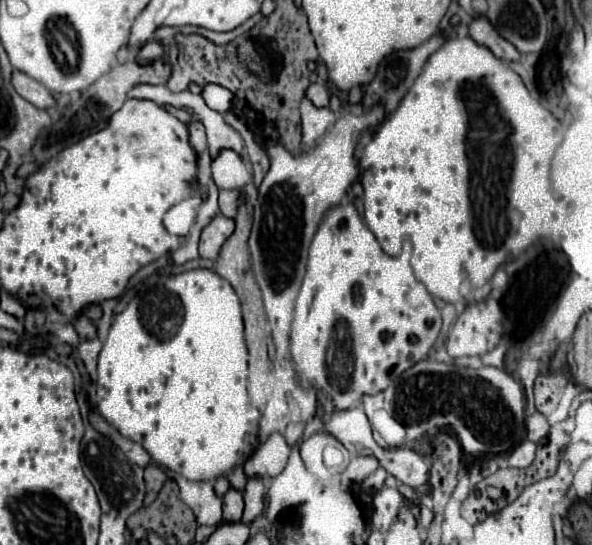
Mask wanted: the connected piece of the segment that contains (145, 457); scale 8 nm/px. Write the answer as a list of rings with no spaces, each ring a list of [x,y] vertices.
[[[129,443],[129,445],[131,445],[131,447],[129,447],[129,451],[125,453],[125,455],[127,455],[127,459],[129,459],[131,463],[139,465],[139,467],[147,467],[147,465],[151,463],[149,453],[147,453],[139,443]]]

